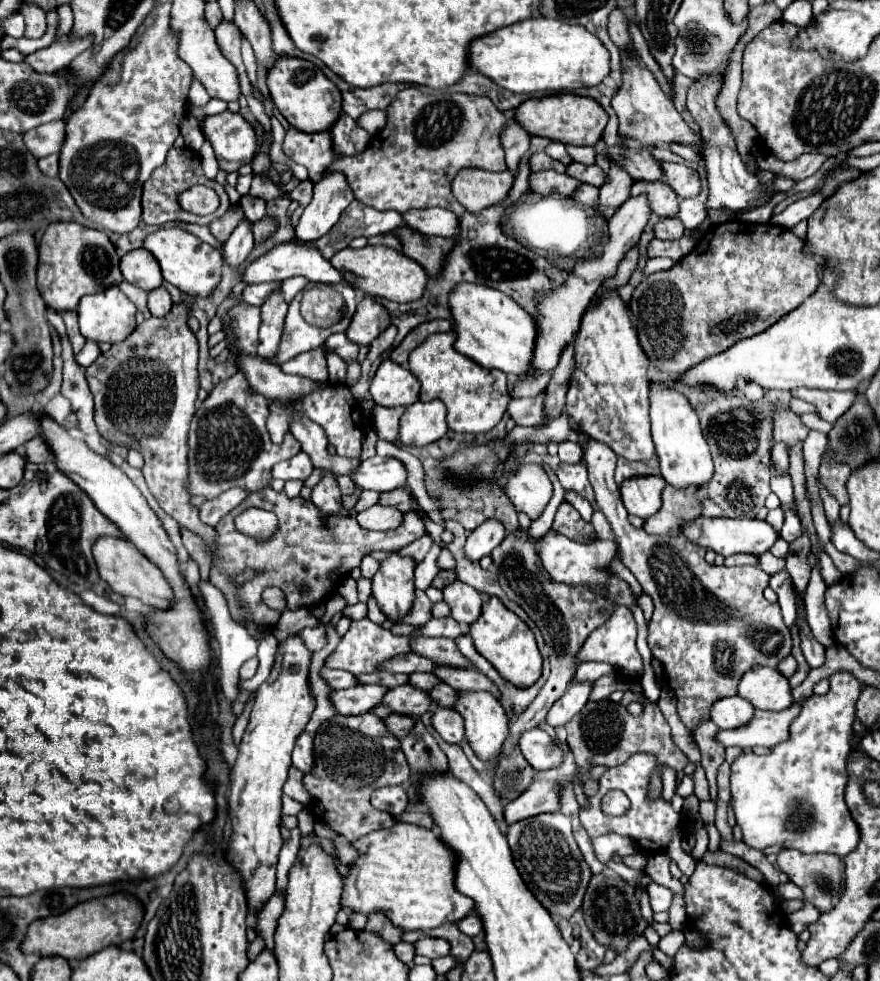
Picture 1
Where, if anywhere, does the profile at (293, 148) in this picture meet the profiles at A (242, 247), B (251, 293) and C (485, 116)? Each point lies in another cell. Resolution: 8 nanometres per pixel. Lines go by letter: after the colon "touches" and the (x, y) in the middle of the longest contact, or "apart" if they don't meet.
A: apart
B: apart
C: touches (334, 160)

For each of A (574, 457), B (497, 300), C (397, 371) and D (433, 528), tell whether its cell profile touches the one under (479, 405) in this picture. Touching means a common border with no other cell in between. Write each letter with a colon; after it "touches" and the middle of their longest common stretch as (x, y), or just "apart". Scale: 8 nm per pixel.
A: apart
B: touches (474, 360)
C: touches (416, 377)
D: apart

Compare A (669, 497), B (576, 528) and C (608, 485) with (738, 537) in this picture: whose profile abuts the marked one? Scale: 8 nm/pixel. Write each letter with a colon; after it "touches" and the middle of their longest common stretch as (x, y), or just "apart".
A: touches (687, 521)
B: apart
C: touches (692, 542)

